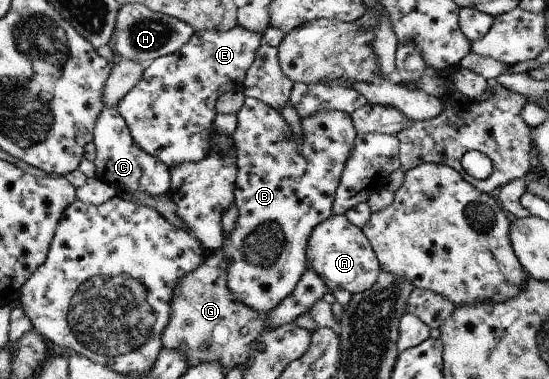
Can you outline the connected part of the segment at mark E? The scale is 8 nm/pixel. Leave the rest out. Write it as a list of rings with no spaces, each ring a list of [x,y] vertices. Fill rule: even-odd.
[[[236,26],[227,32],[204,30],[195,32],[191,40],[179,52],[159,57],[144,69],[142,79],[117,105],[119,114],[126,121],[138,147],[152,157],[158,158],[170,169],[180,164],[205,160],[212,147],[210,130],[216,118],[216,102],[221,95],[243,89],[248,68],[253,64],[263,35]]]

